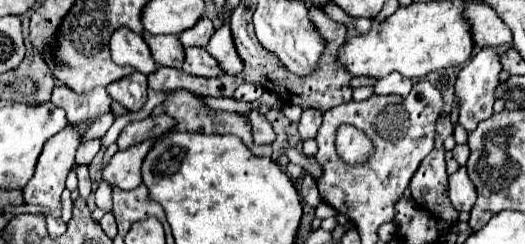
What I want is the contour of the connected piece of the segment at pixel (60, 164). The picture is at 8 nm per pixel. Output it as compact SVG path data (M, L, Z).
M67 125L61 133L57 133L55 137L51 137L45 143L43 153L37 161L35 175L29 179L29 185L23 189L25 203L37 203L41 207L47 207L53 213L53 217L61 217L61 193L65 189L65 177L75 163L75 151L77 151L79 143L81 141L79 141L79 133L77 133L75 125Z

